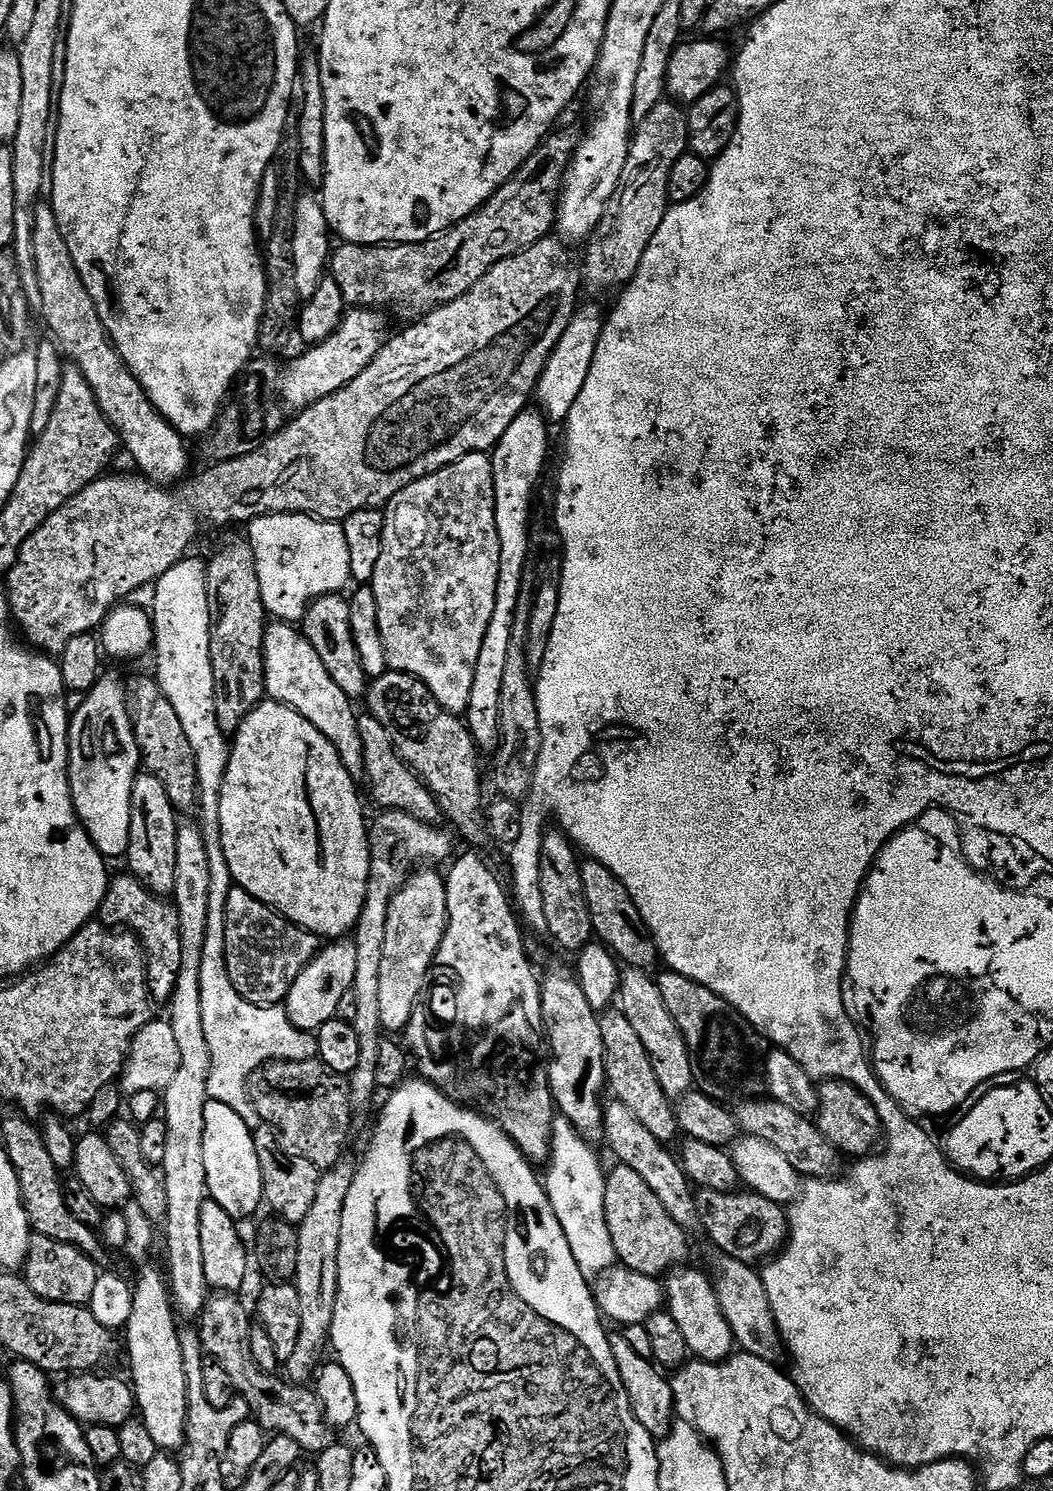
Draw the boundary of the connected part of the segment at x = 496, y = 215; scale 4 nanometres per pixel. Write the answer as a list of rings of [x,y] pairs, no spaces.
[[[568,132],[549,135],[477,212],[429,240],[417,244],[341,243],[330,257],[330,275],[342,286],[345,305],[377,310],[396,307],[404,316],[420,318],[441,304],[462,298],[495,264],[525,252],[557,227],[564,175],[577,143],[577,137]]]

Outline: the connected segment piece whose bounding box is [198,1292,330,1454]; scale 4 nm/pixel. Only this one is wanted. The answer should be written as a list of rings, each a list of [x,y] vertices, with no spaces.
[[[231,1292],[209,1295],[198,1317],[200,1347],[203,1348],[205,1357],[216,1360],[218,1366],[224,1367],[226,1374],[230,1374],[230,1382],[234,1382],[237,1393],[248,1400],[251,1415],[261,1428],[271,1430],[277,1424],[280,1427],[277,1429],[283,1435],[295,1436],[297,1440],[304,1442],[307,1441],[308,1431],[318,1423],[312,1430],[312,1448],[313,1453],[320,1453],[328,1448],[330,1443],[330,1437],[326,1434],[328,1428],[321,1422],[324,1412],[322,1403],[317,1399],[315,1391],[300,1393],[284,1388],[285,1381],[280,1381],[279,1375],[264,1372],[258,1362],[254,1362],[254,1354],[250,1354],[250,1334],[254,1327],[254,1316],[249,1305],[247,1308],[240,1298]]]

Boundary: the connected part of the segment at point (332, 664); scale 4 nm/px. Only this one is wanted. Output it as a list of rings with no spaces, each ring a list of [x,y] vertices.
[[[340,594],[318,598],[308,606],[308,613],[304,615],[302,621],[302,631],[314,646],[314,650],[318,650],[318,658],[322,658],[322,666],[330,670],[330,678],[338,682],[342,694],[346,694],[354,702],[363,701],[368,691],[370,678],[364,673],[356,643],[352,637],[349,601]]]

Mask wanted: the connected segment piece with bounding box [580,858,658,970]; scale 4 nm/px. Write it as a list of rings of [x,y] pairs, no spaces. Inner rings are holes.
[[[585,859],[580,869],[582,870],[582,886],[586,890],[586,906],[590,906],[595,939],[605,944],[612,955],[627,967],[652,970],[656,960],[658,964],[656,941],[648,935],[646,922],[642,914],[638,914],[638,906],[634,906],[630,898],[630,890],[626,890],[626,886],[618,882],[614,873],[606,866],[599,864],[597,860]]]

